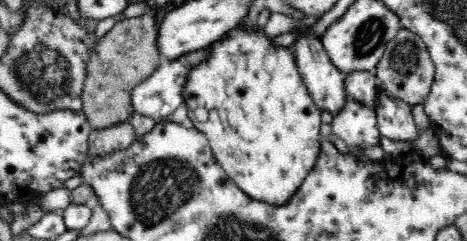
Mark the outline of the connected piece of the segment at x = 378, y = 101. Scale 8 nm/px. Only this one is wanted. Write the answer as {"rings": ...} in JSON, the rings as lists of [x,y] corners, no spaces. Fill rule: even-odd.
{"rings":[[[380,86],[380,92],[375,96],[373,110],[381,136],[387,136],[397,142],[414,141],[419,136],[411,105],[395,99],[383,89],[383,86]]]}

